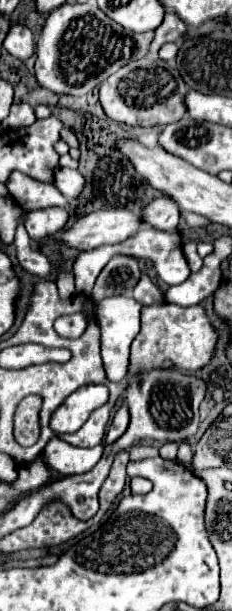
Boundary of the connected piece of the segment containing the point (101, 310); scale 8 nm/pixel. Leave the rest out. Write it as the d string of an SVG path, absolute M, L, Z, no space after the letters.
M119 295L99 301L97 305L97 325L101 329L101 357L105 363L105 371L111 383L119 383L127 375L129 367L129 347L135 335L139 333L139 311L141 305L131 295Z

